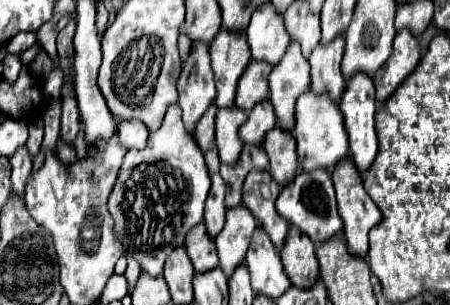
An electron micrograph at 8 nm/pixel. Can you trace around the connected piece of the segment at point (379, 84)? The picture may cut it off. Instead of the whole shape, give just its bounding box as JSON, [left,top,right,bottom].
[373,31,419,107]

